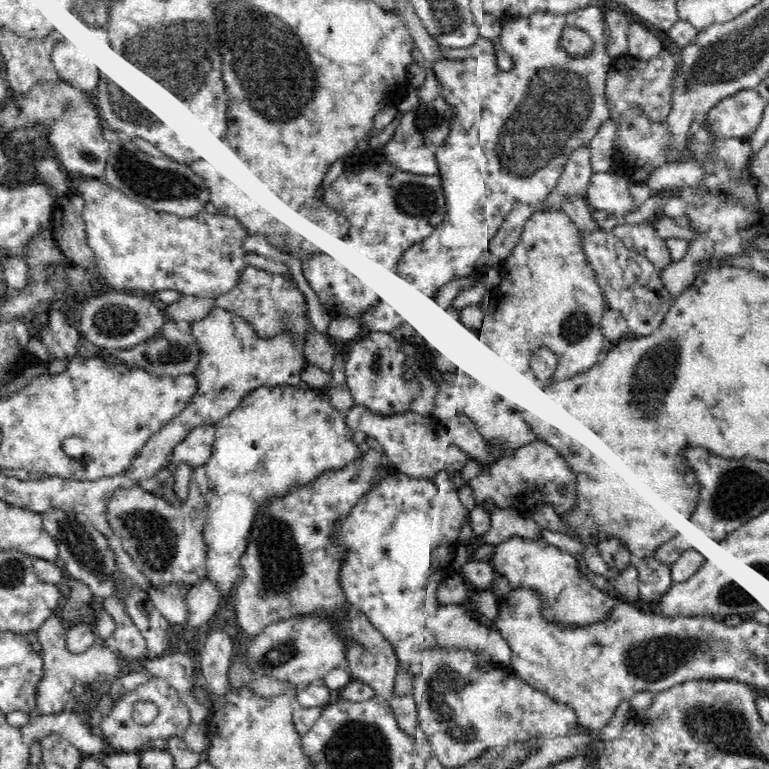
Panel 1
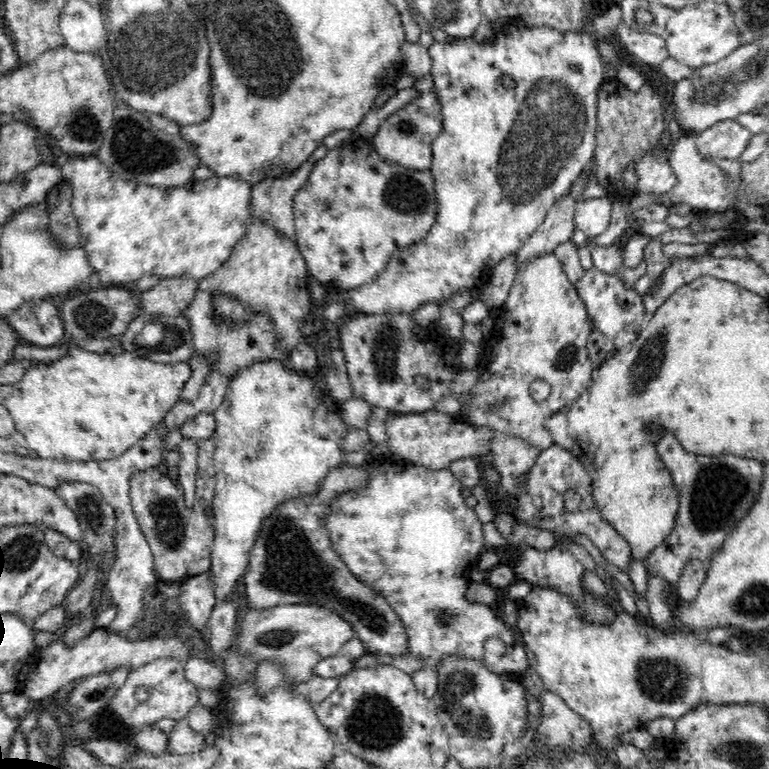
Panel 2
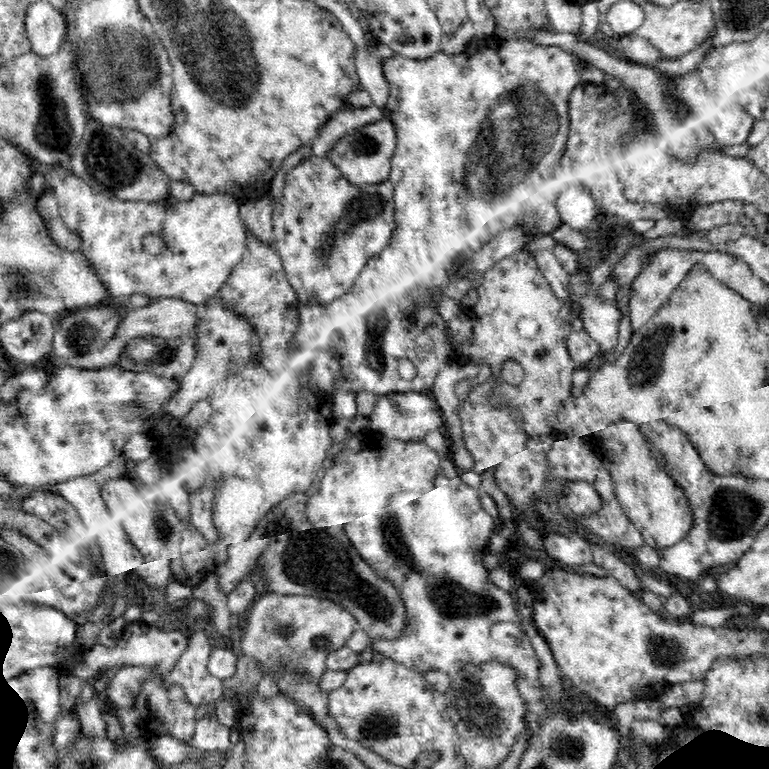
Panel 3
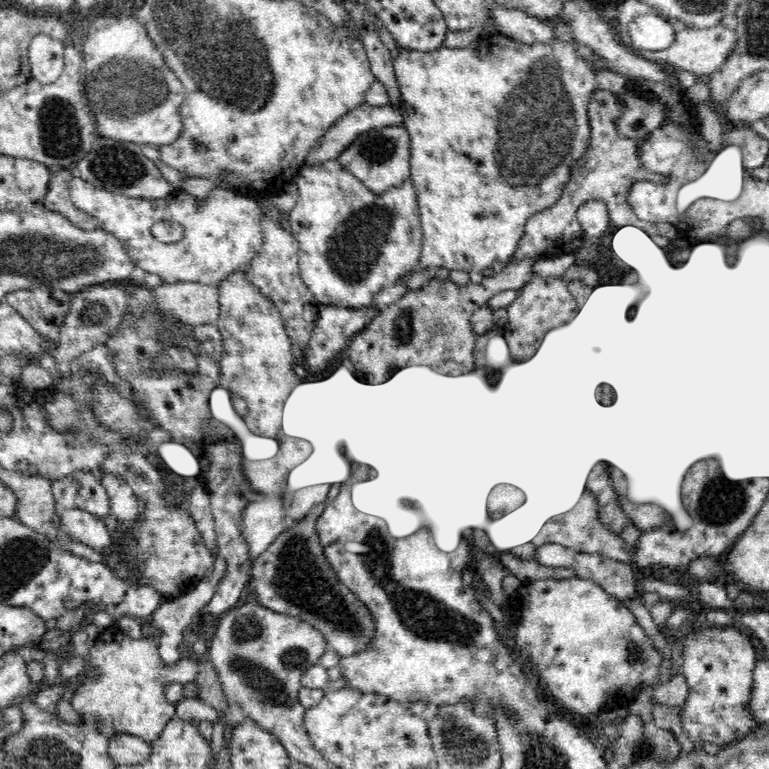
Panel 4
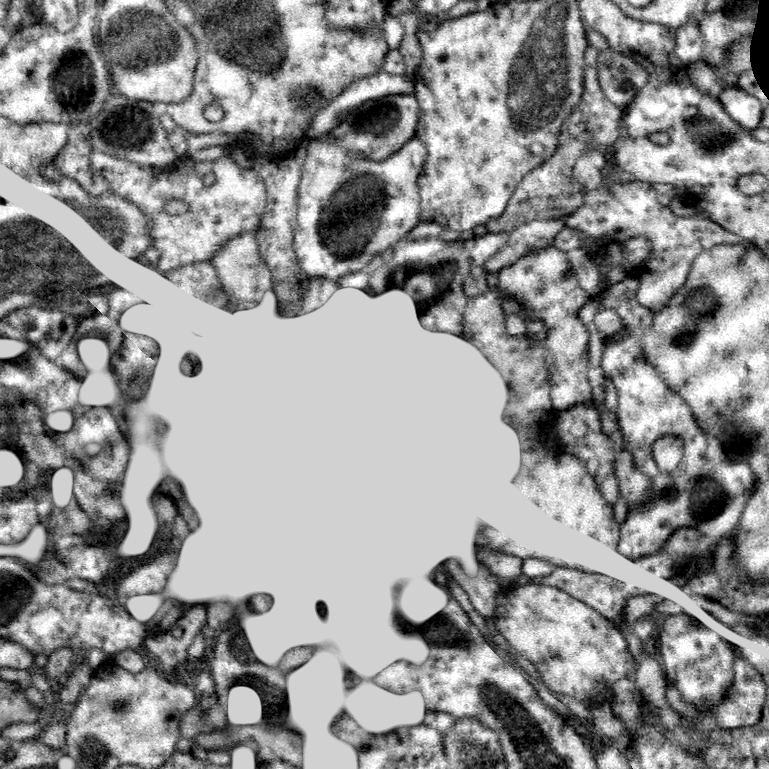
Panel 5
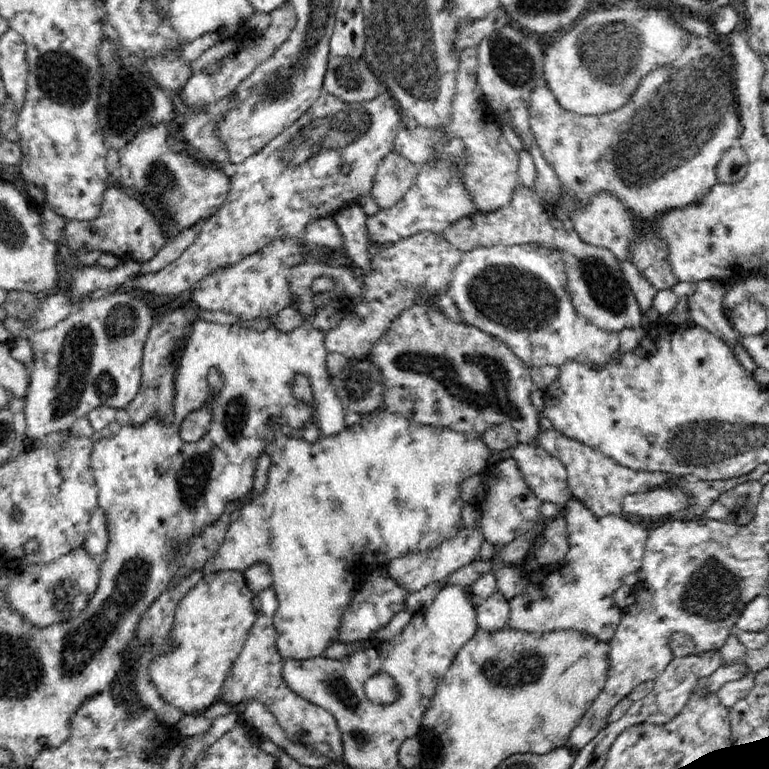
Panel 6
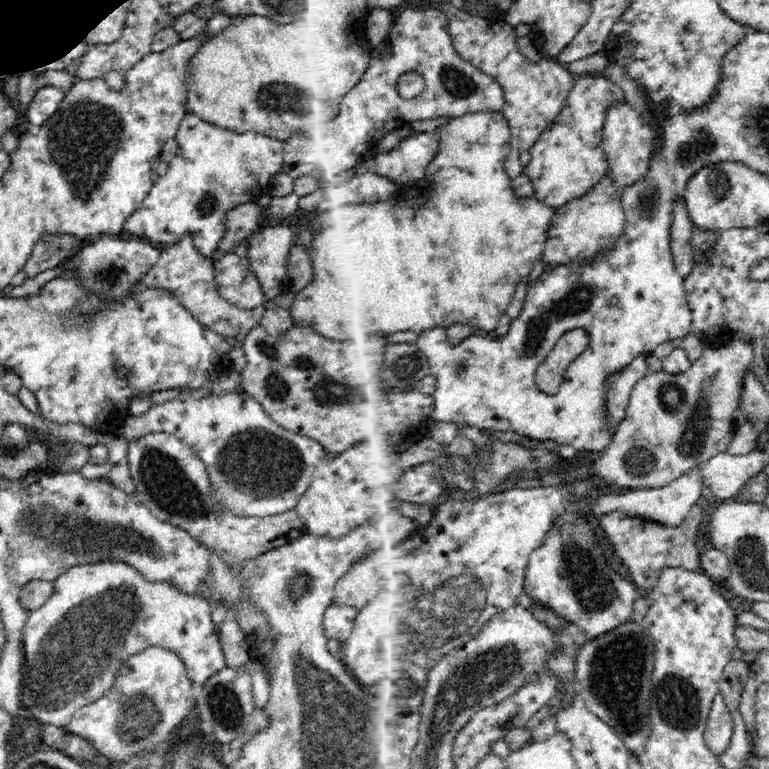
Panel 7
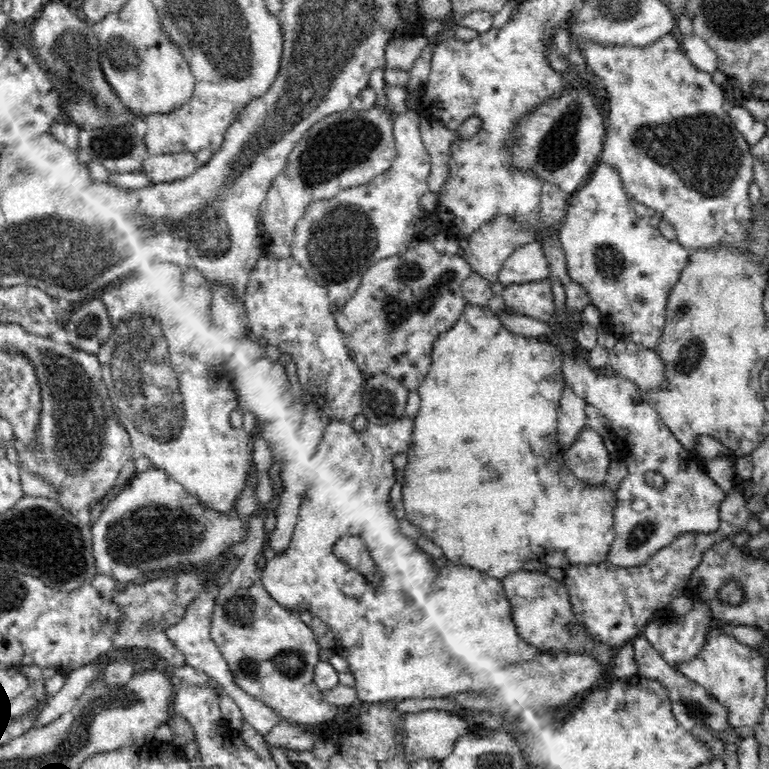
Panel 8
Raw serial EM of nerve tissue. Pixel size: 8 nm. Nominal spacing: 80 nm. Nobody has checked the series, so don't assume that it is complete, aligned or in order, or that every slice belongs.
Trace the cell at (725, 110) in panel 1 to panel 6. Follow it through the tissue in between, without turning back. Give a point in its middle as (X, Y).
(755, 619)

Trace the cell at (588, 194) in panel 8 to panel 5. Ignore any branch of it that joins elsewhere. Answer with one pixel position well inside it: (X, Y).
(628, 209)

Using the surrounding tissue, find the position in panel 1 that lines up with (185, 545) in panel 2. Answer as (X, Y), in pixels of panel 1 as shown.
(174, 562)

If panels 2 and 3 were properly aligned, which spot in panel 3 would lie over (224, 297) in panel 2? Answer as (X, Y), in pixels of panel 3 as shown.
(222, 320)

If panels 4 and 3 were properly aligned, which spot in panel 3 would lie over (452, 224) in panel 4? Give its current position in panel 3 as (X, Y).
(420, 218)

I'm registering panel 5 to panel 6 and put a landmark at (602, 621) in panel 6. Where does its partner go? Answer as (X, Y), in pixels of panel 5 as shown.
(697, 233)

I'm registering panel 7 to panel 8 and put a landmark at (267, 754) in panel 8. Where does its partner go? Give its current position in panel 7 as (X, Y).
(767, 402)

